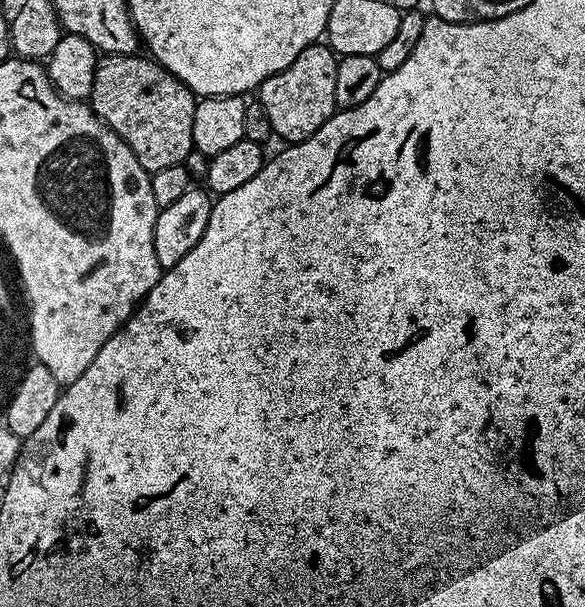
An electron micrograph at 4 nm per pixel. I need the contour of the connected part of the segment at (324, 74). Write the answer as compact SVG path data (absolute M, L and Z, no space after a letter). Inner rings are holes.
M327 44L308 45L287 67L270 75L270 79L260 84L258 104L266 111L273 134L277 138L280 136L284 143L305 141L337 112L334 99L334 75L338 75L337 60L337 54Z

